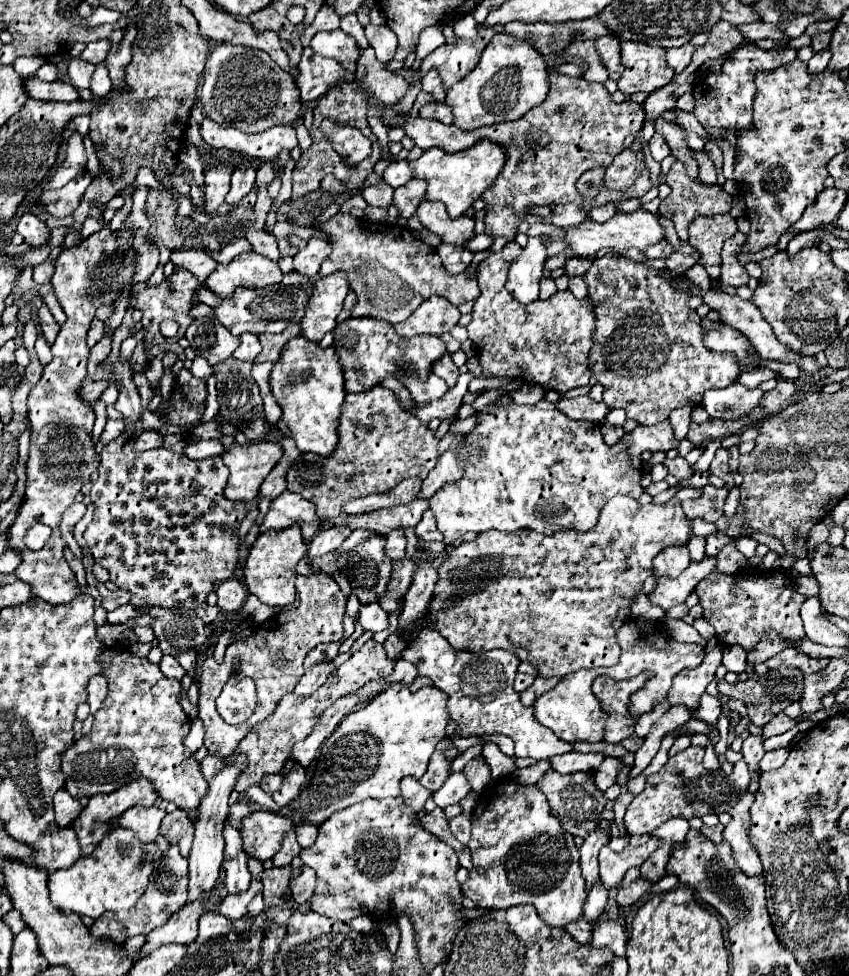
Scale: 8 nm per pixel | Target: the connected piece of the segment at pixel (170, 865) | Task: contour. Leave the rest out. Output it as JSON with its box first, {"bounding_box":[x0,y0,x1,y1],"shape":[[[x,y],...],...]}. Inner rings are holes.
{"bounding_box":[106,845,188,943],"shape":[[[172,845],[166,851],[166,855],[164,855],[164,859],[162,859],[162,863],[158,867],[158,871],[152,875],[150,884],[146,888],[146,893],[140,897],[137,905],[132,907],[132,911],[124,919],[120,919],[120,921],[114,921],[114,917],[108,915],[106,929],[112,929],[112,925],[116,927],[116,931],[114,933],[110,931],[108,937],[124,943],[128,937],[134,937],[134,935],[140,935],[140,933],[146,935],[154,927],[164,925],[180,907],[184,907],[186,899],[188,899],[188,859],[180,855],[180,849],[176,845]]]}

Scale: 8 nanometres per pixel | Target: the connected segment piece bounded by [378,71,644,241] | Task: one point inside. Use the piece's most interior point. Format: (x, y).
(578, 126)

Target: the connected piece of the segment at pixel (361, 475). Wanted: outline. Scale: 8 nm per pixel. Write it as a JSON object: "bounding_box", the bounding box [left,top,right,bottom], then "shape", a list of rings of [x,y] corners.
{"bounding_box":[286,385,438,523],"shape":[[[380,385],[346,395],[342,405],[346,413],[340,415],[338,445],[330,457],[300,453],[300,457],[286,471],[288,491],[302,493],[304,499],[316,503],[316,514],[322,523],[332,523],[346,503],[392,491],[408,477],[426,479],[428,471],[438,463],[436,431],[426,423],[404,411],[390,389]]]}

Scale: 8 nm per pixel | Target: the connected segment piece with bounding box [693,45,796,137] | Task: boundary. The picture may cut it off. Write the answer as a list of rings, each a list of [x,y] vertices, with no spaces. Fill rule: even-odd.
[[[742,45],[732,51],[724,65],[722,73],[708,75],[704,81],[698,83],[693,89],[695,99],[694,115],[696,119],[710,131],[712,137],[722,137],[722,127],[730,127],[732,131],[752,127],[753,125],[753,99],[756,93],[754,71],[756,69],[776,69],[796,59],[796,49],[786,51],[764,51],[756,45]]]

